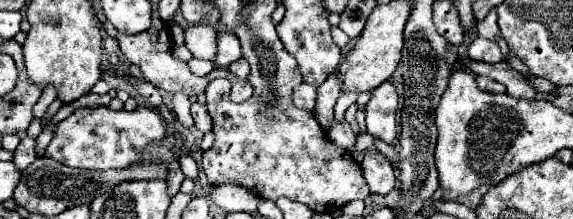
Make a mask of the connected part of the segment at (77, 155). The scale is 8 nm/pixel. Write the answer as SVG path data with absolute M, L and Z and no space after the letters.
M77 108L69 118L65 118L45 152L45 156L59 160L71 168L87 168L87 170L111 170L111 168L127 168L137 162L147 144L153 140L161 140L165 136L163 118L149 108L137 108L133 112L127 110L111 110L111 108Z

